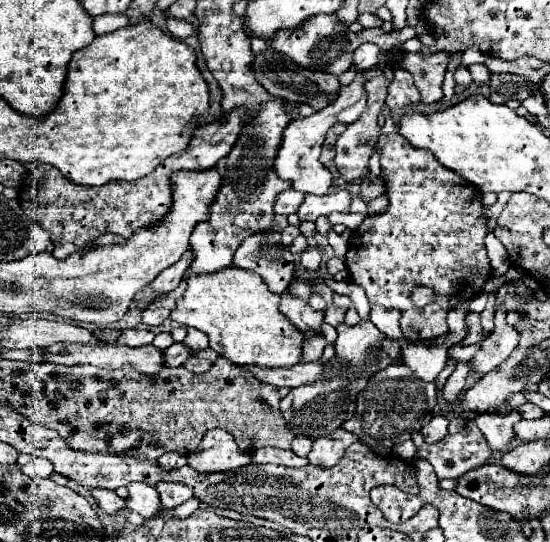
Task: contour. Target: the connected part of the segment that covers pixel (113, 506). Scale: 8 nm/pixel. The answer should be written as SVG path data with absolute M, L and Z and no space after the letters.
M91 489L91 495L97 499L99 507L101 507L105 513L109 513L109 515L127 509L127 501L121 499L115 491L109 491L109 489Z

